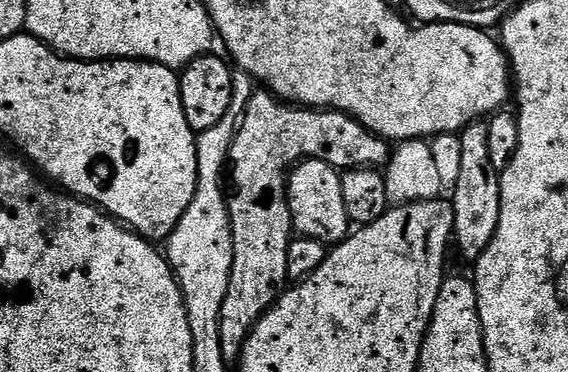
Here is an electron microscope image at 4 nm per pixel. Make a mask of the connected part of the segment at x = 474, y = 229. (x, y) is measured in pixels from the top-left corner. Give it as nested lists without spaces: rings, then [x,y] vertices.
[[[484,120],[472,121],[462,129],[461,139],[461,170],[459,183],[452,190],[451,206],[453,221],[453,241],[469,263],[475,263],[487,251],[495,231],[499,227],[499,207],[501,206],[501,175],[491,163],[490,145],[487,140],[488,124]]]

